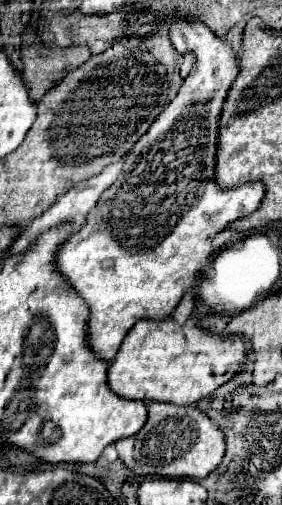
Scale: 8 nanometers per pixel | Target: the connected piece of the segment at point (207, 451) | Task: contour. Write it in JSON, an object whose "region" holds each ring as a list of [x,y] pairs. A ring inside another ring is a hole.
{"region":[[[148,401],[148,421],[132,437],[120,439],[116,443],[118,455],[126,467],[136,475],[150,477],[194,477],[204,479],[210,475],[222,461],[226,453],[226,437],[222,429],[194,405],[180,407],[158,401]]]}

